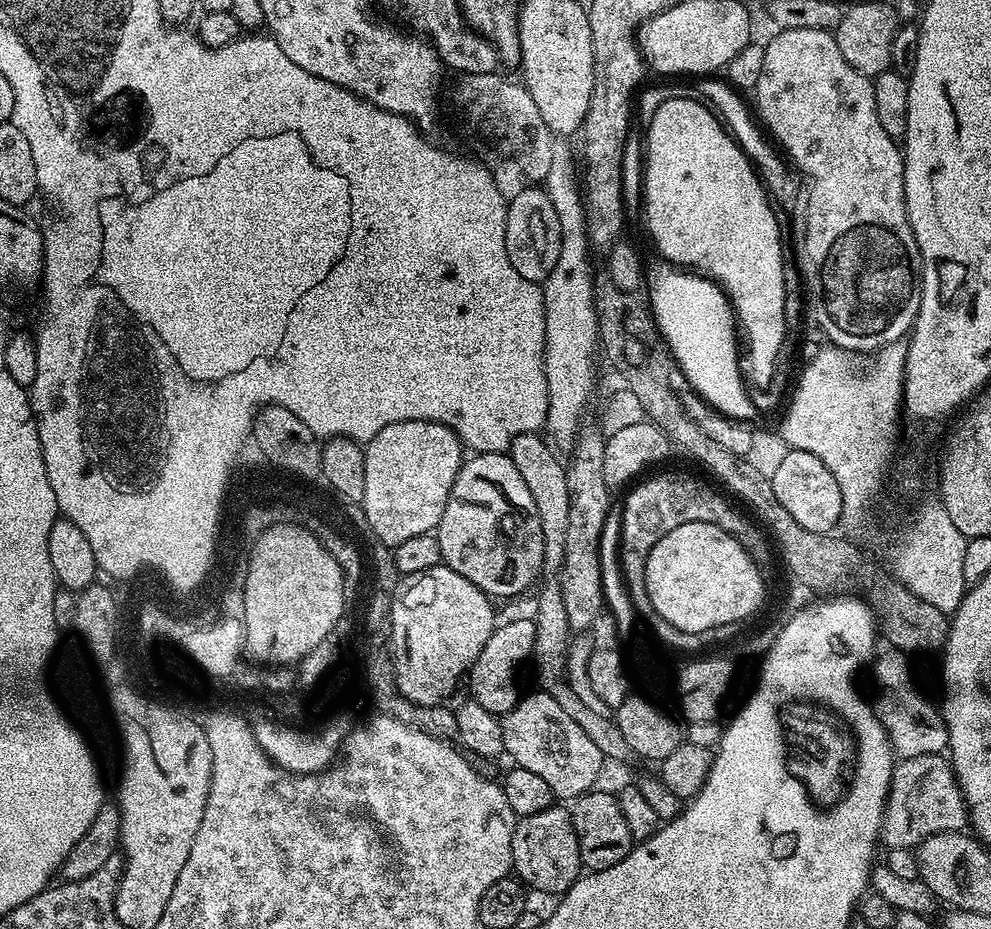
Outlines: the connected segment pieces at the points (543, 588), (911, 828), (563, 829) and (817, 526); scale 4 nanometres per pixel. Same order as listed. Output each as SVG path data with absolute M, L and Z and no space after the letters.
M528 433L519 435L511 444L508 455L514 462L514 466L518 467L518 472L522 476L522 480L526 482L526 486L530 489L530 494L534 497L534 504L538 509L539 521L542 527L543 536L543 566L540 567L540 575L538 578L538 598L536 600L536 613L533 615L535 622L535 642L532 647L531 663L534 662L534 672L536 674L537 685L552 686L548 684L567 683L566 662L567 655L570 651L568 645L568 636L572 634L569 626L569 619L566 615L566 606L562 599L561 574L562 564L565 562L566 550L566 531L567 519L569 517L569 484L566 482L567 467L565 463L556 456L555 449L549 446L541 439L539 433Z
M943 755L906 758L893 767L892 789L888 792L888 805L884 808L884 821L880 827L879 843L885 849L915 849L916 845L934 834L963 832L969 824L968 807L964 805L956 772Z
M553 806L538 814L517 819L512 843L512 872L529 889L563 894L582 875L580 847L574 830L571 811Z
M791 449L784 453L771 481L775 497L799 526L804 526L806 530L831 533L835 524L841 523L844 514L842 490L838 490L838 482L834 482L834 474L826 470L826 462L822 462L822 458L806 454L806 450Z

